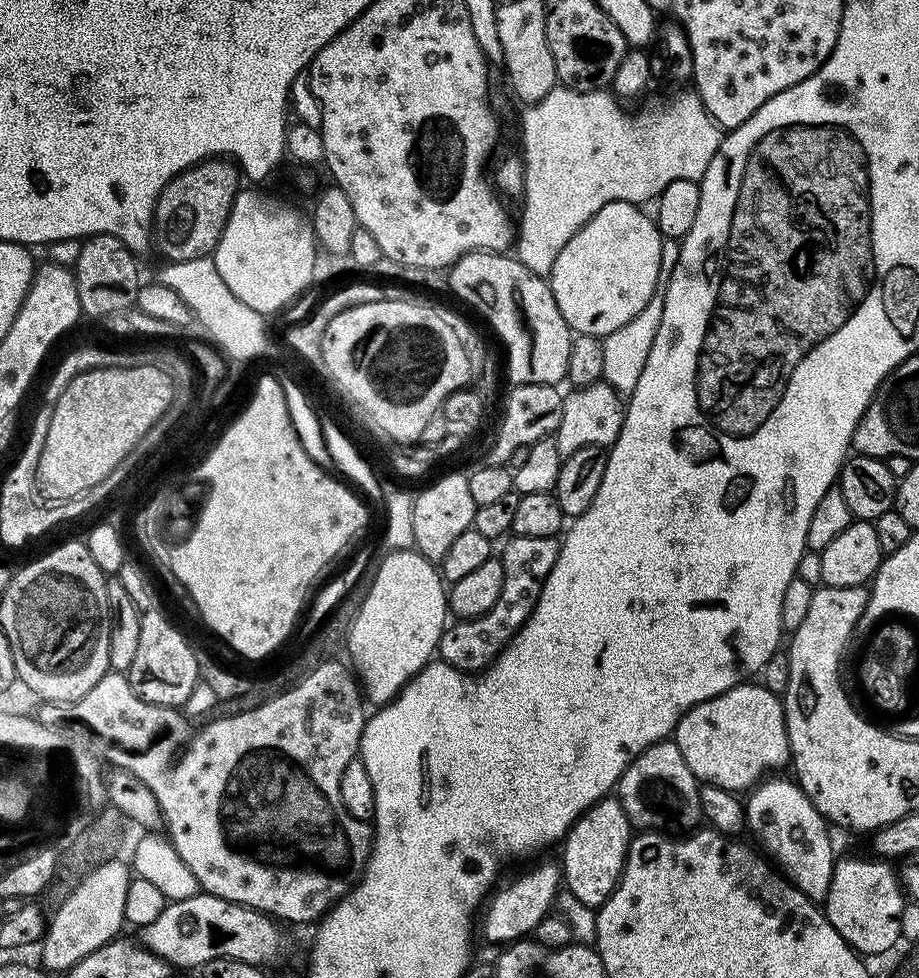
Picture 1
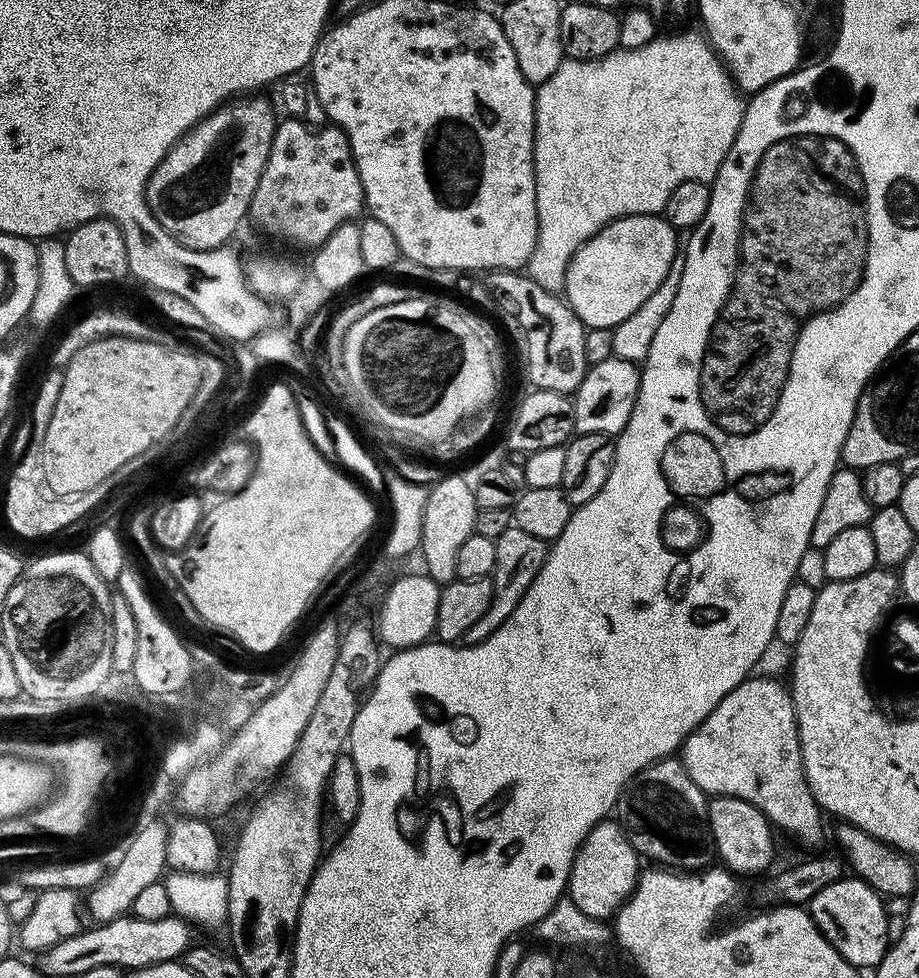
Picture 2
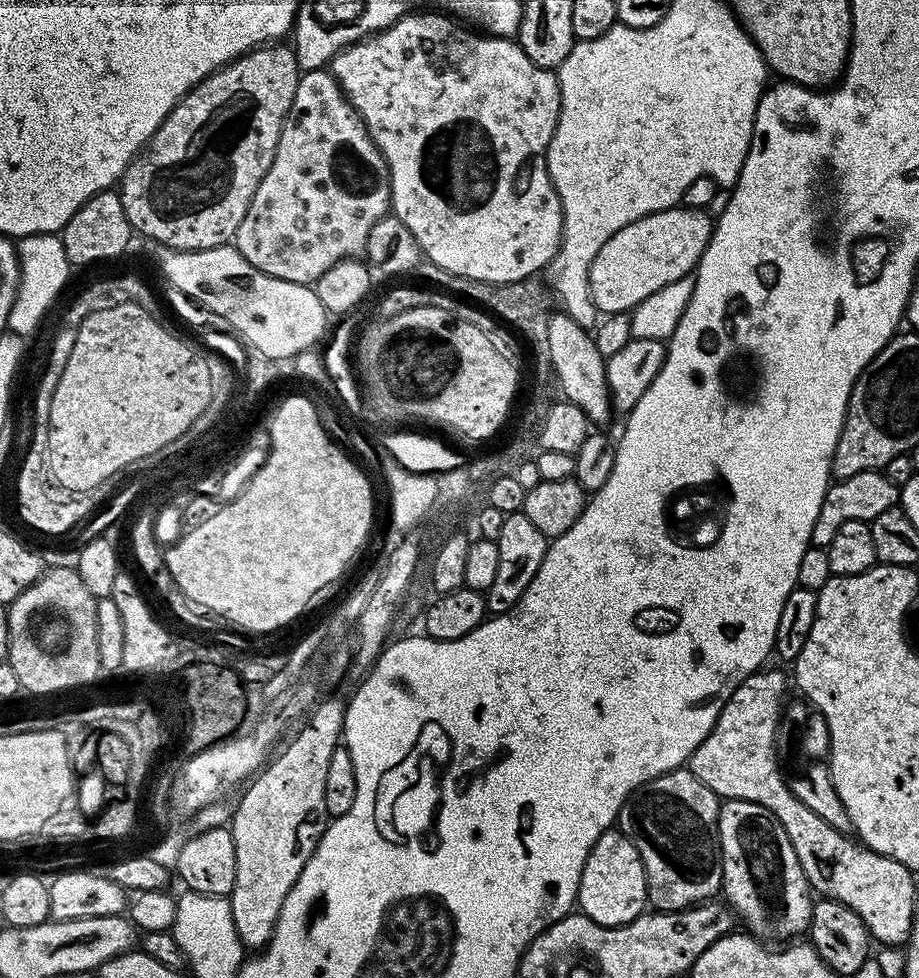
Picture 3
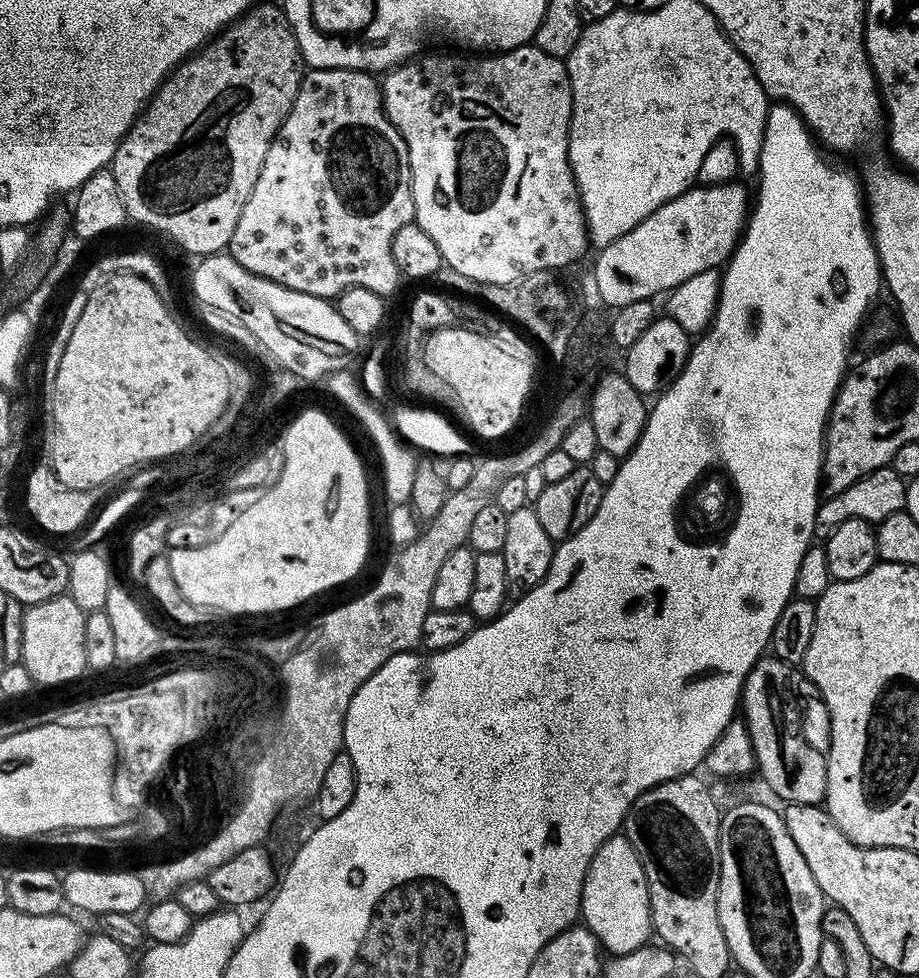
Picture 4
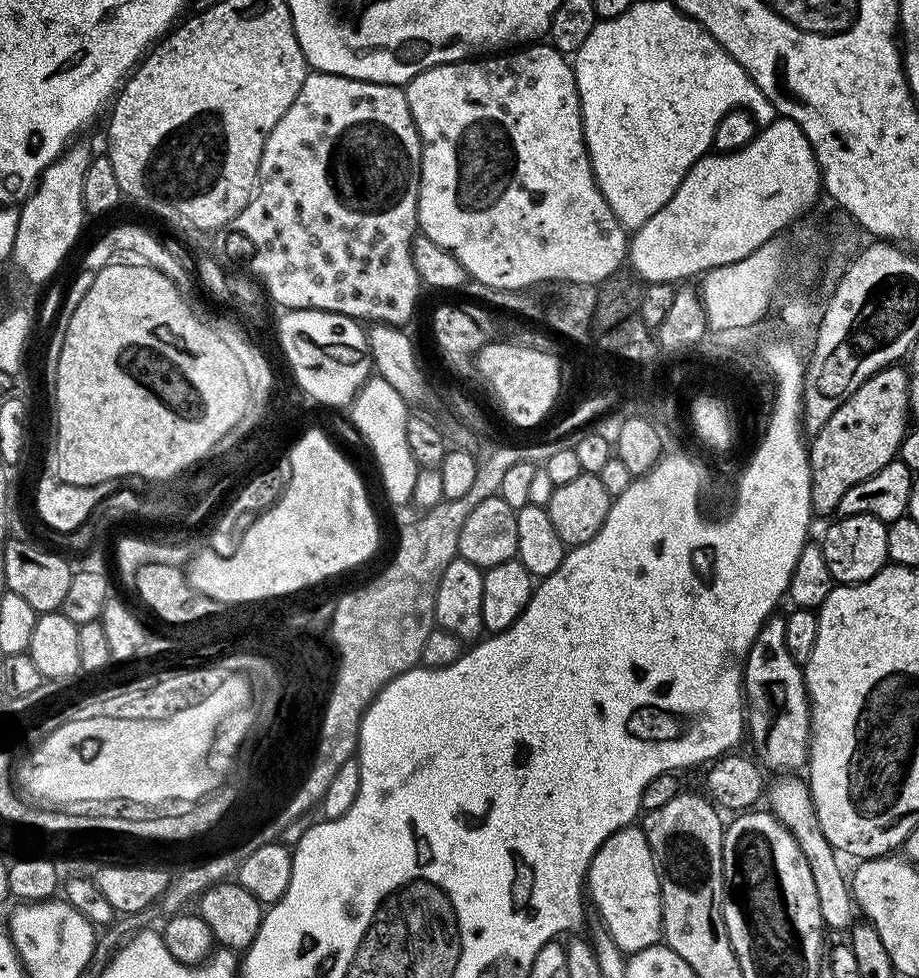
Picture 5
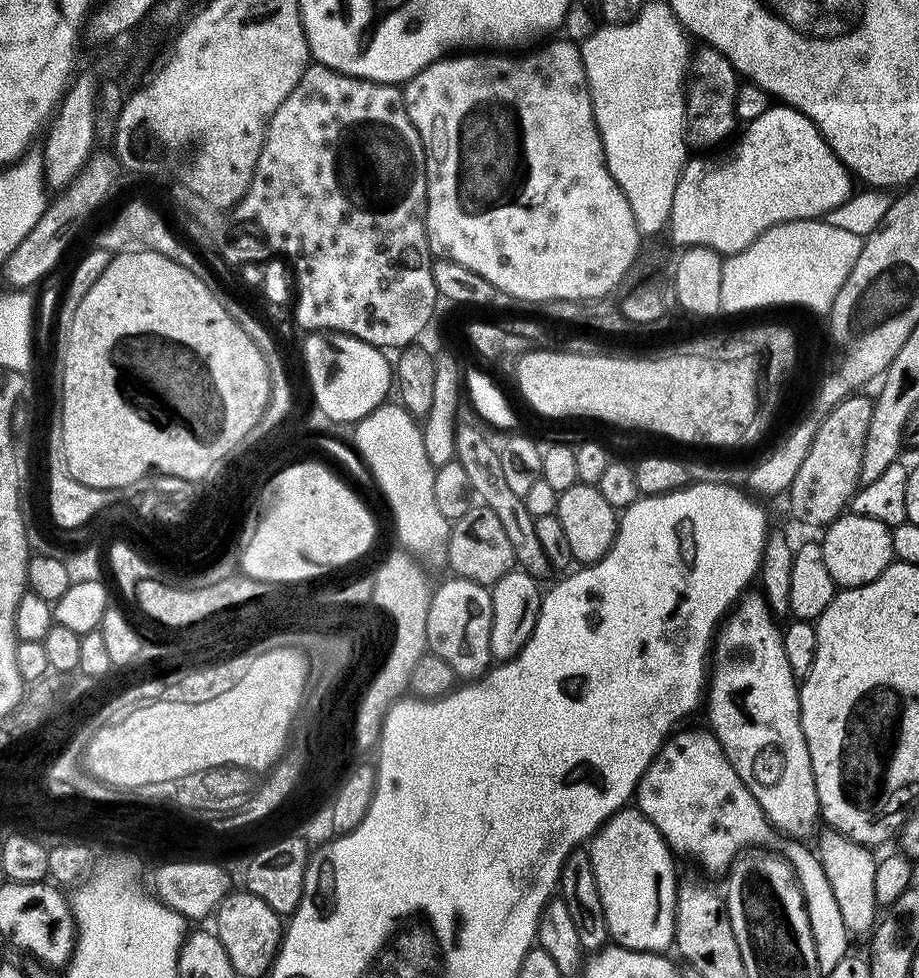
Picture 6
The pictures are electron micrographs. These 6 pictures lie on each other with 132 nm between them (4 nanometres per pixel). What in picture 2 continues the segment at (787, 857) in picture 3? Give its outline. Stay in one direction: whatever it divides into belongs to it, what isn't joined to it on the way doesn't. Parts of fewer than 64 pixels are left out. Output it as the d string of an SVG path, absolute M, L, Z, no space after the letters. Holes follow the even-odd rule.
M718 796L708 801L708 817L716 843L716 855L729 872L764 872L771 866L776 856L776 844L772 841L774 828L754 805L736 796Z

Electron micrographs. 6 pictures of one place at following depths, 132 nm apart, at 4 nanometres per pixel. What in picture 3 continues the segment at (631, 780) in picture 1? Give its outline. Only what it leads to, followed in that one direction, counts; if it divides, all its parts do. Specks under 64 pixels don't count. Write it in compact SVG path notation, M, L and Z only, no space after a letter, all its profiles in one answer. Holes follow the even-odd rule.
M687 767L675 768L673 772L662 774L641 788L635 788L620 808L618 830L638 850L642 866L646 870L648 883L648 904L658 912L681 912L684 908L699 906L711 901L712 896L721 891L724 867L720 861L720 821L721 797L715 796L708 787Z

